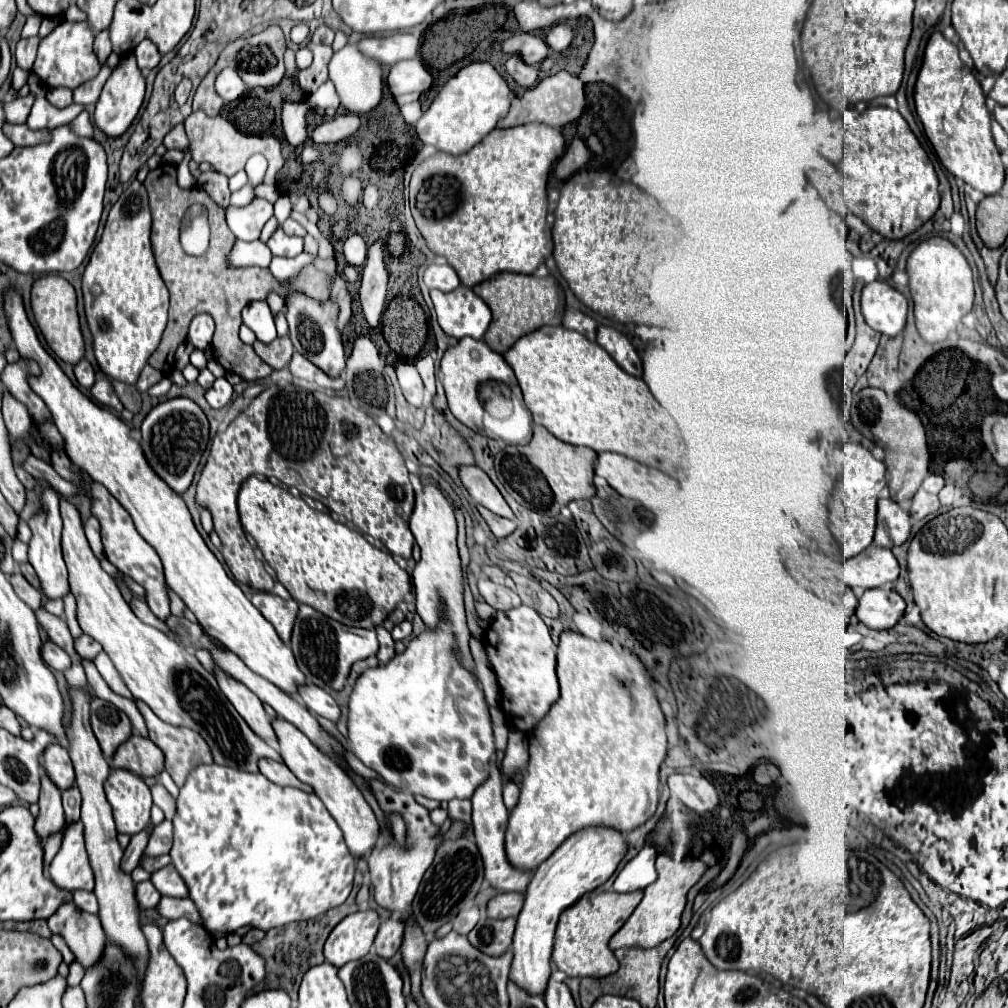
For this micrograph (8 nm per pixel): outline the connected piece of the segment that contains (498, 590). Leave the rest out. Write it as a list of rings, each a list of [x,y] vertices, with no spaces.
[[[479,579],[479,593],[485,599],[485,603],[489,603],[497,611],[509,611],[521,605],[521,599],[515,591],[507,589],[505,585],[497,585],[489,579]]]

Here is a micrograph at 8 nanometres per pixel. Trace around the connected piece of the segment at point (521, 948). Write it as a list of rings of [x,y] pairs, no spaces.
[[[589,827],[587,831],[571,835],[569,841],[557,847],[555,853],[539,865],[527,887],[525,905],[517,917],[517,929],[513,937],[513,965],[509,971],[509,979],[519,989],[529,995],[545,995],[551,977],[551,951],[559,915],[563,913],[563,909],[577,903],[581,895],[603,885],[617,869],[625,851],[625,835],[613,829]]]

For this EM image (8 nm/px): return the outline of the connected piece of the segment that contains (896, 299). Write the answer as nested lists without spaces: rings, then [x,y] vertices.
[[[873,281],[861,291],[861,313],[871,329],[895,337],[907,321],[907,299],[891,285]]]

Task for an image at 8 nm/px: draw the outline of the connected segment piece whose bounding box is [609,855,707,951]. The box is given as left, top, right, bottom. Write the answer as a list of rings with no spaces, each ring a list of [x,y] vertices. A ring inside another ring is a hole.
[[[659,855],[657,857],[657,881],[645,887],[643,891],[645,895],[641,903],[637,905],[637,909],[633,911],[633,915],[629,917],[629,921],[611,937],[611,943],[609,943],[611,949],[614,951],[621,947],[635,947],[635,945],[657,947],[659,943],[669,939],[681,925],[681,913],[685,909],[689,889],[699,881],[705,869],[707,865],[699,859],[675,863],[669,855]]]

